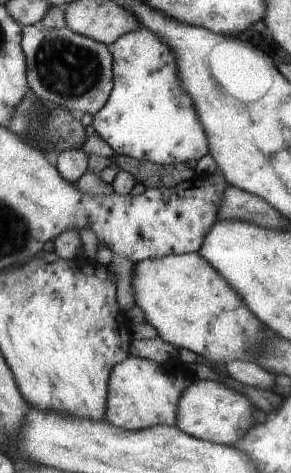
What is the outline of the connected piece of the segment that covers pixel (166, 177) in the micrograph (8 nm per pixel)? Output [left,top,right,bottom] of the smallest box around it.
[88,155,191,188]

